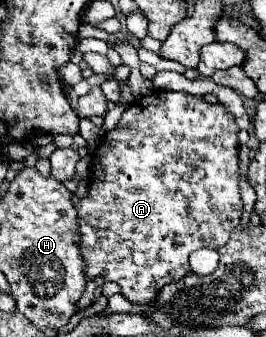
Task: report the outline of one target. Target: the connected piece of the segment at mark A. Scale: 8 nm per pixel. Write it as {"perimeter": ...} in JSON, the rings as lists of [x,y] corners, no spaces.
{"perimeter":[[[153,91],[151,95],[141,97],[133,105],[129,105],[125,109],[125,113],[121,115],[121,121],[117,123],[117,127],[103,135],[103,139],[93,155],[87,197],[83,197],[83,199],[73,197],[73,203],[77,209],[77,221],[79,221],[79,235],[81,235],[79,249],[81,249],[81,255],[85,261],[87,279],[101,277],[103,281],[113,281],[121,287],[121,295],[127,301],[131,301],[135,305],[147,305],[157,299],[159,291],[167,283],[175,283],[189,273],[189,255],[193,251],[201,249],[201,247],[217,249],[217,247],[225,245],[229,241],[231,231],[241,223],[241,213],[243,213],[243,201],[241,201],[241,193],[239,193],[237,133],[239,133],[239,127],[235,123],[235,117],[225,109],[225,105],[221,105],[221,103],[211,105],[211,103],[203,101],[203,97],[199,97],[199,95],[189,95],[183,91],[179,91],[179,93],[177,91]]]}

